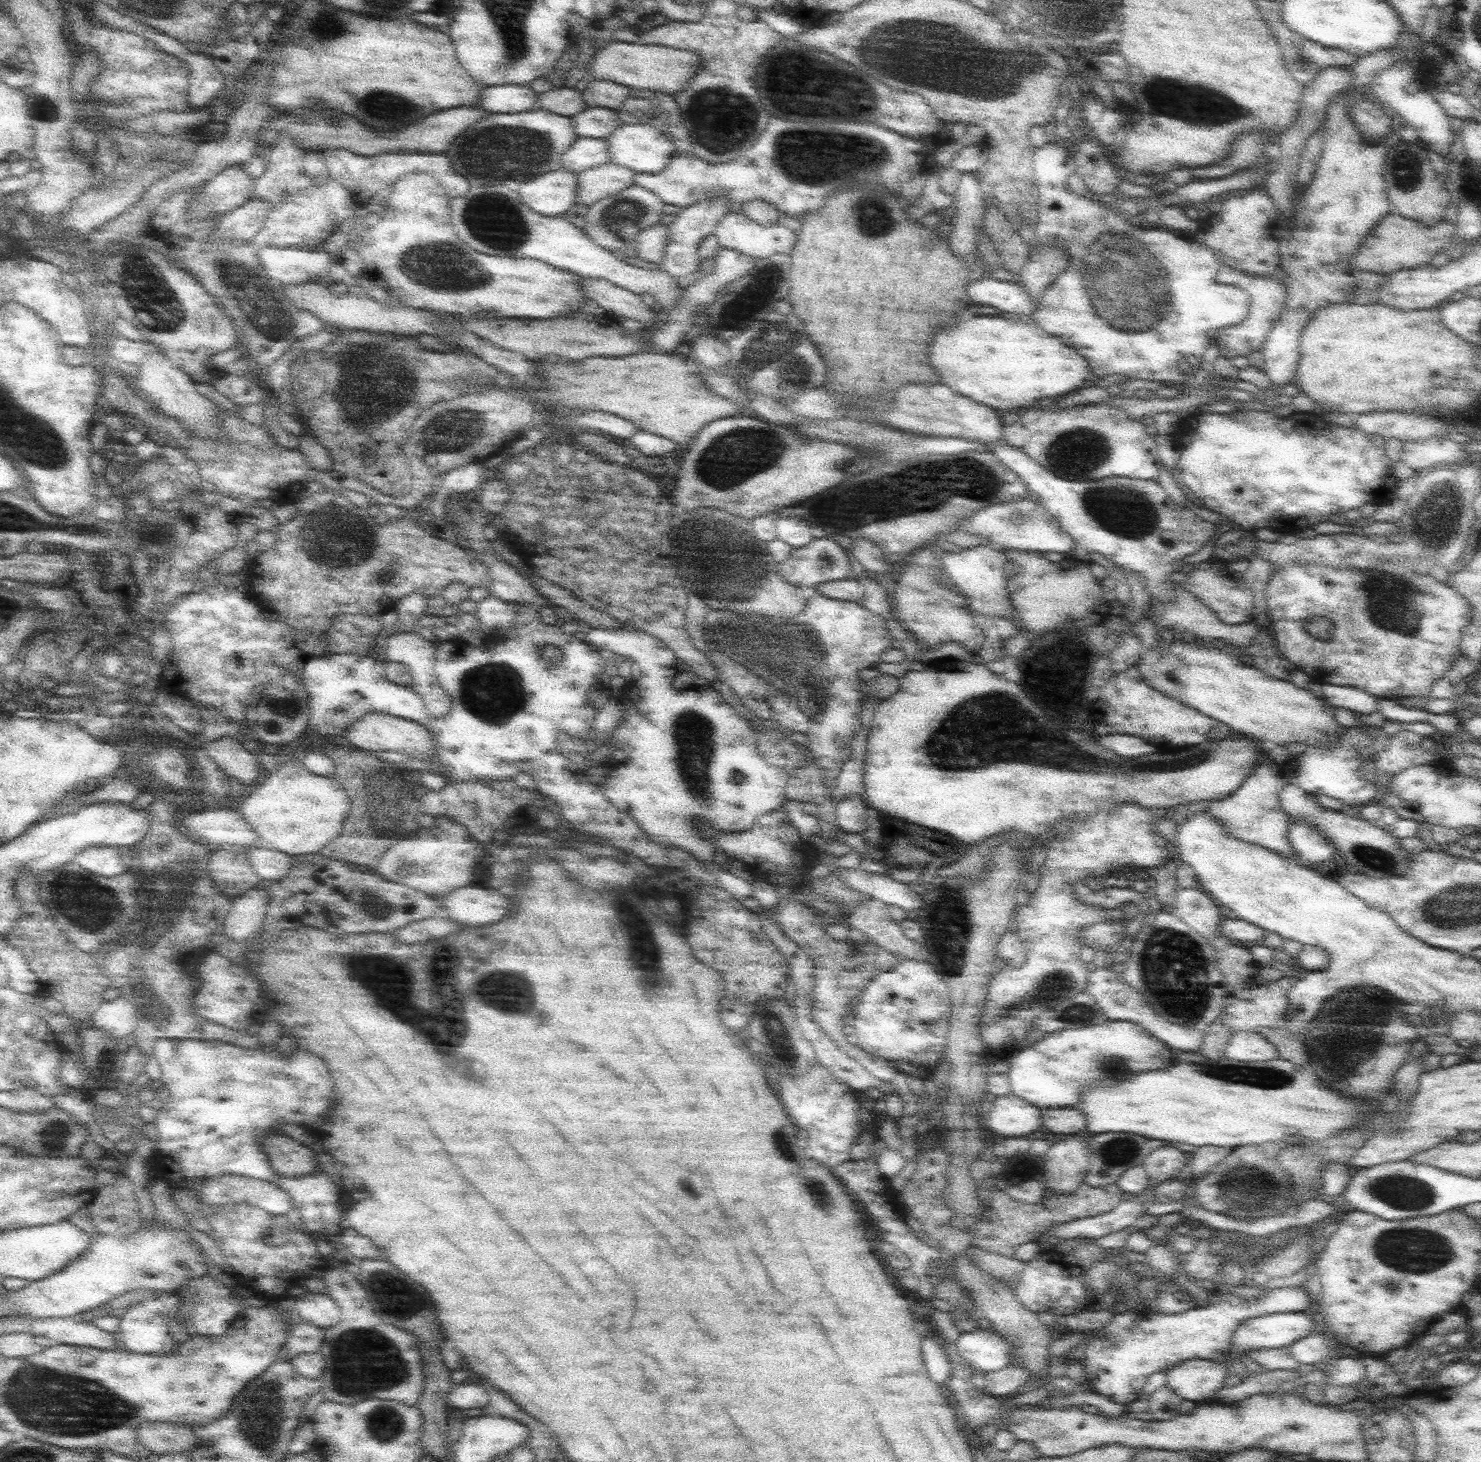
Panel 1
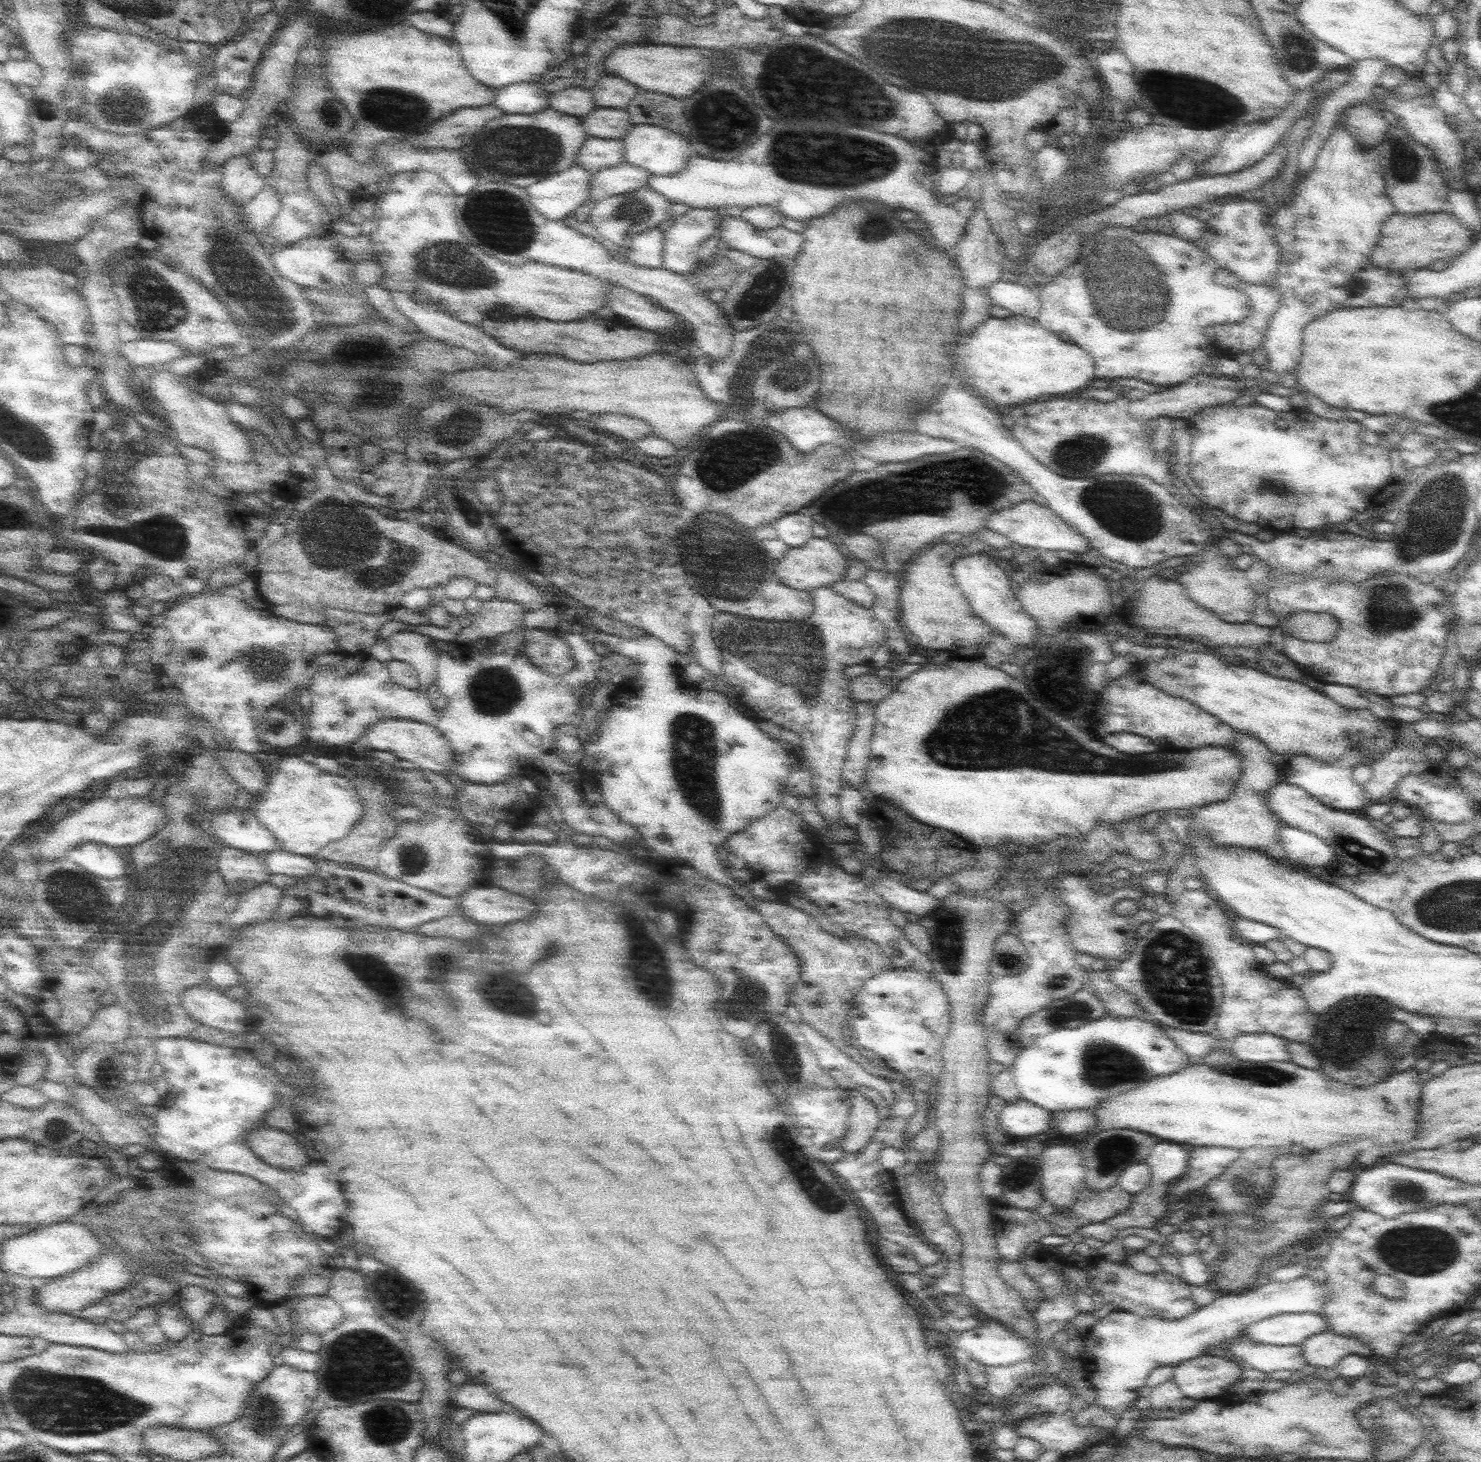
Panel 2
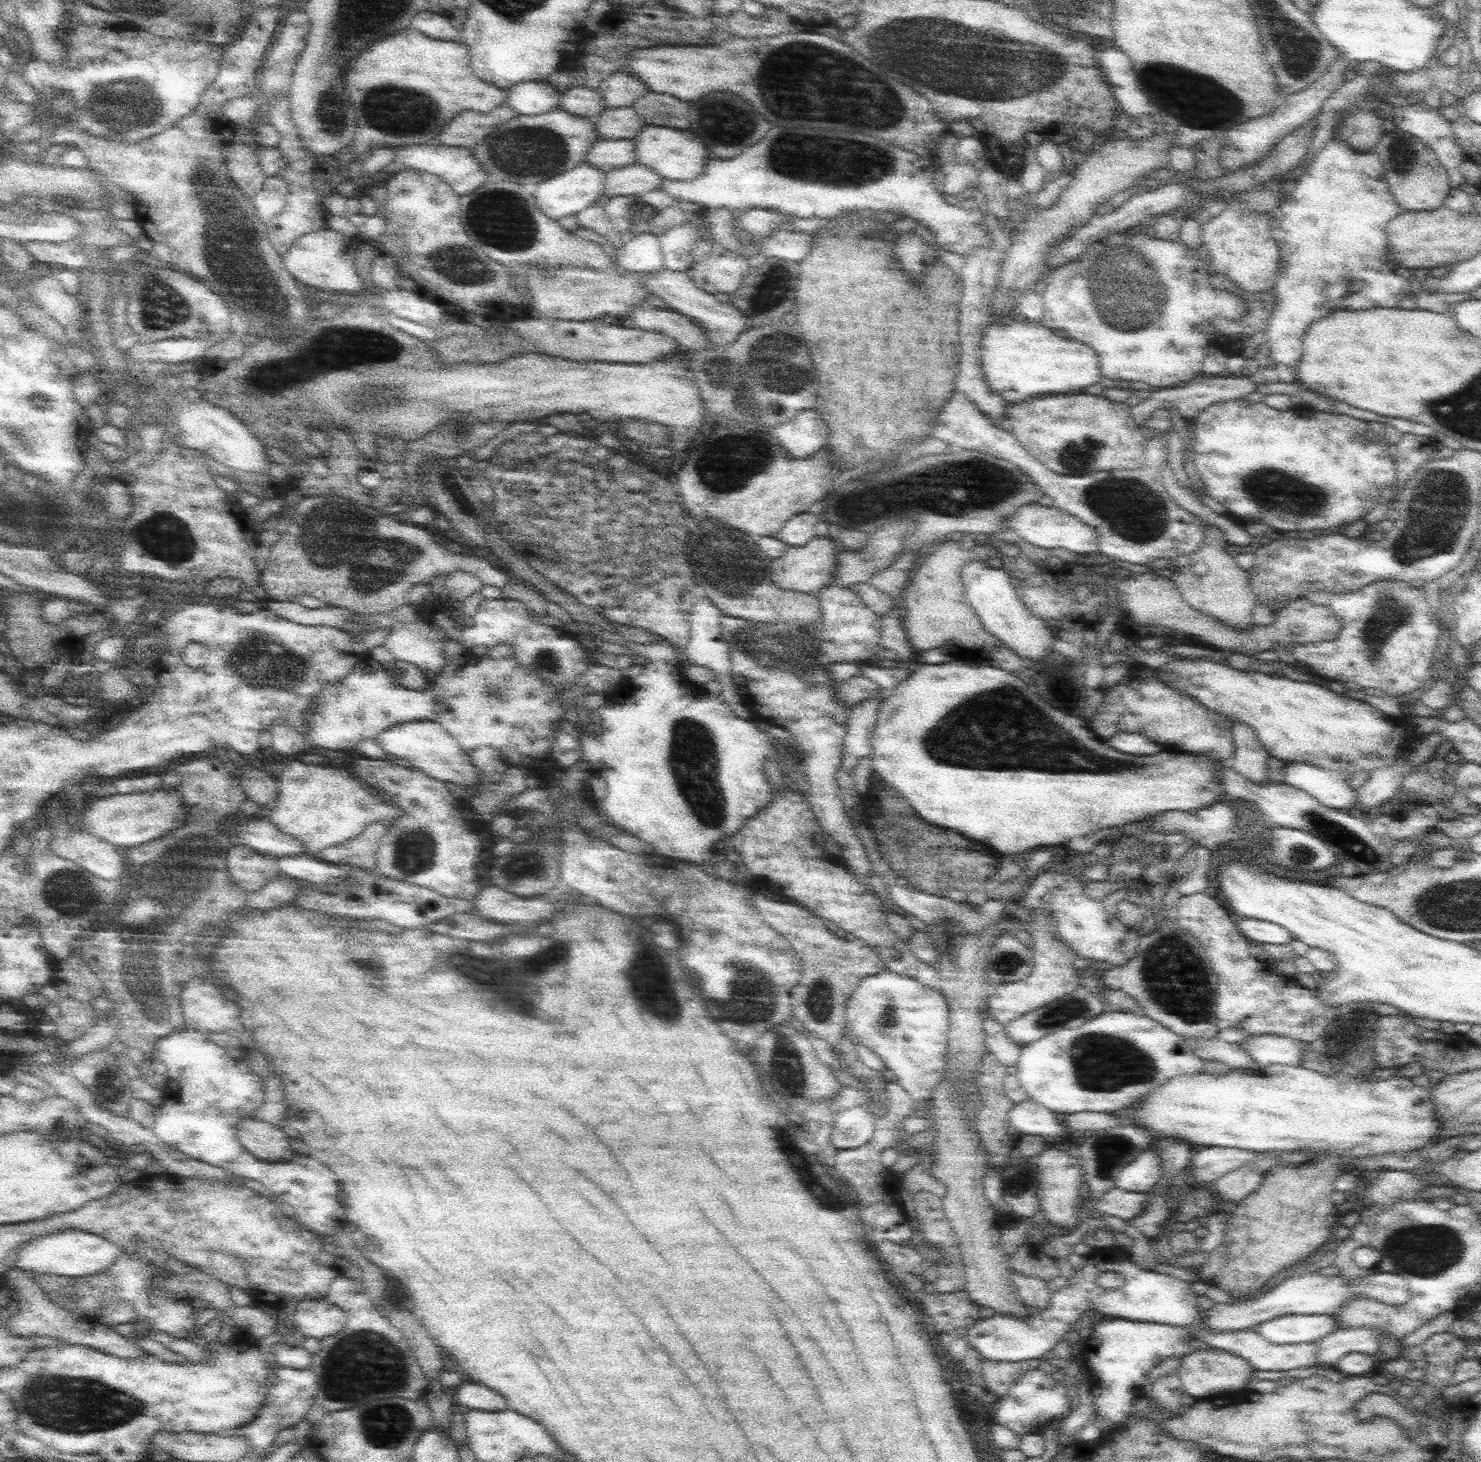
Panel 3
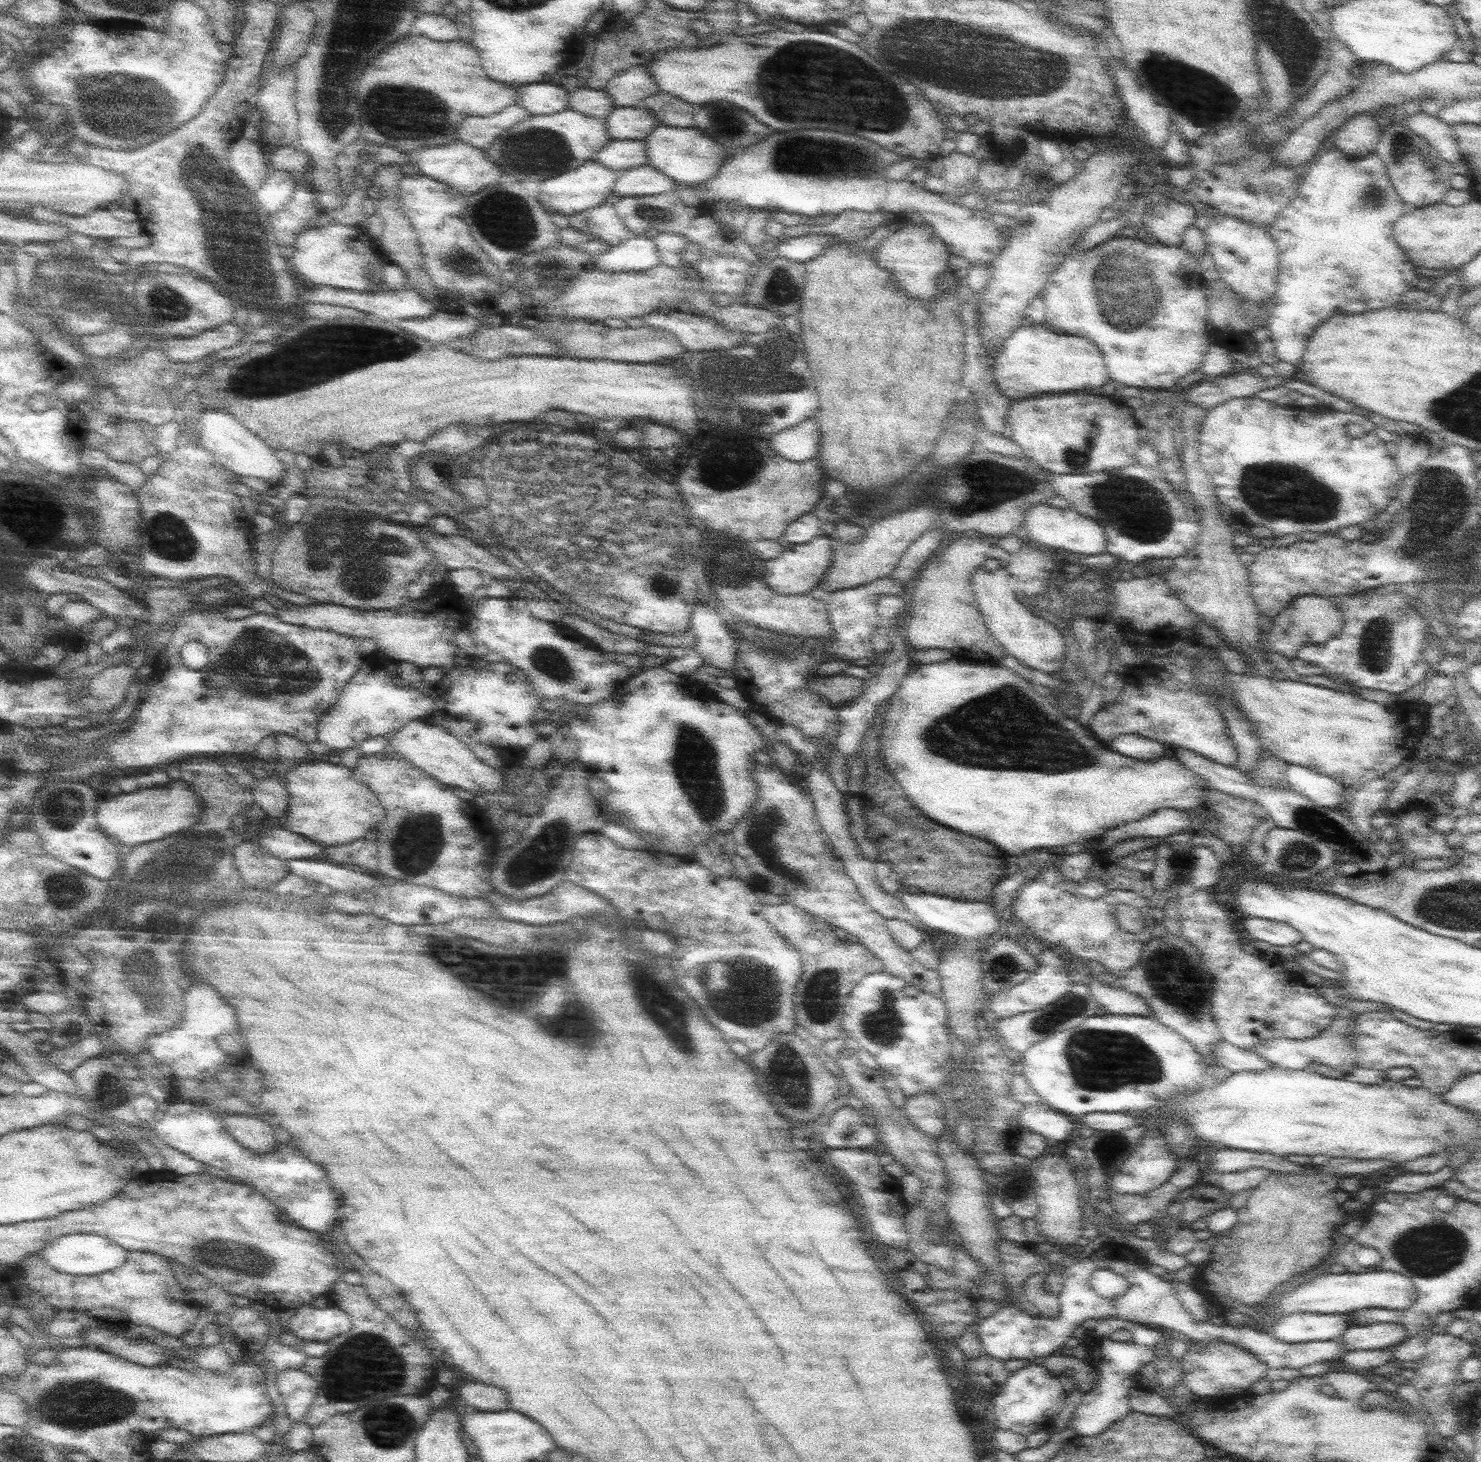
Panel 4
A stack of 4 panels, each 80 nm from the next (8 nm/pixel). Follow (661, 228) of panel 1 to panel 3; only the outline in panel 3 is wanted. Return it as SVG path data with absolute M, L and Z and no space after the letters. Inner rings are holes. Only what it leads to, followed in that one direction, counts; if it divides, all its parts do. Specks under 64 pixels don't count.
M659 232L635 236L618 249L610 249L617 268L630 273L654 273L665 268Z

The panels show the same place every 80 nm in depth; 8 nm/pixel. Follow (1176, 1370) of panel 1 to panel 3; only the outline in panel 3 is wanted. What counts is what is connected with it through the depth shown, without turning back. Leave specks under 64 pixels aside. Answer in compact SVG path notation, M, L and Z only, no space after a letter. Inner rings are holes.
M1211 1347L1210 1349L1192 1350L1186 1355L1177 1369L1181 1378L1181 1385L1184 1392L1194 1399L1210 1398L1217 1394L1227 1394L1228 1392L1242 1391L1254 1379L1254 1368L1243 1356L1234 1354L1229 1350Z

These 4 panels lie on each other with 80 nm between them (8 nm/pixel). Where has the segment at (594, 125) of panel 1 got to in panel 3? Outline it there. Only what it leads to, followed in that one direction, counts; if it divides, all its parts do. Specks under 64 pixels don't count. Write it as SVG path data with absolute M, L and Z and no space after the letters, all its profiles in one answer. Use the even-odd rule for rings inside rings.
M629 106L607 108L594 122L600 139L623 140L634 139L647 125L644 120L633 106Z

